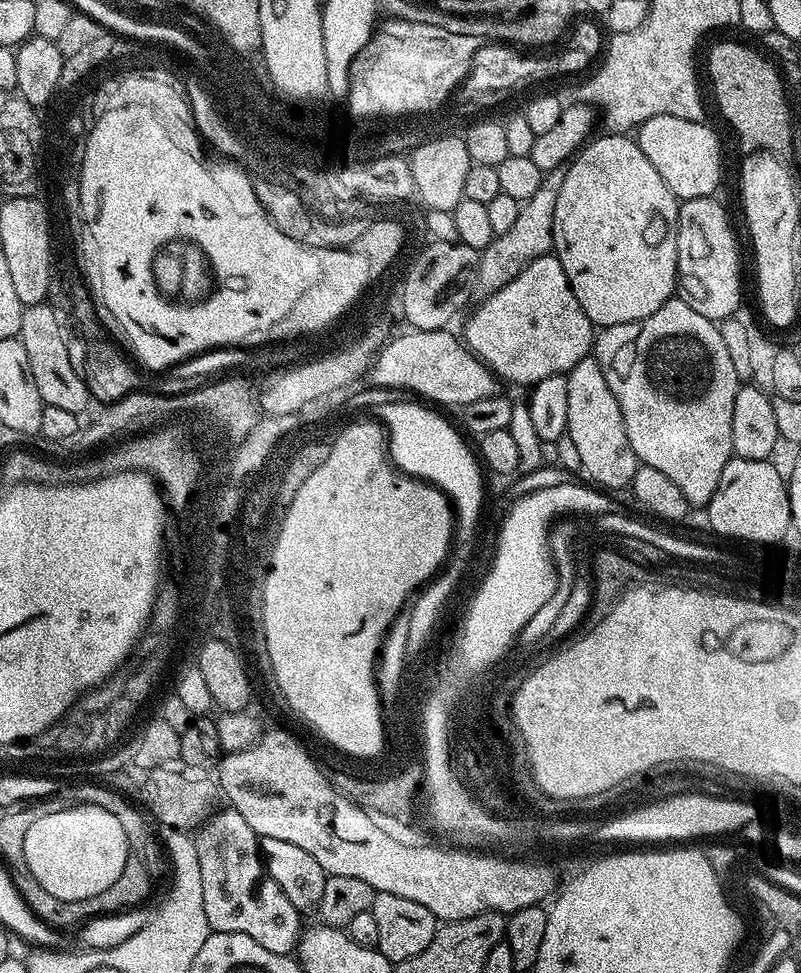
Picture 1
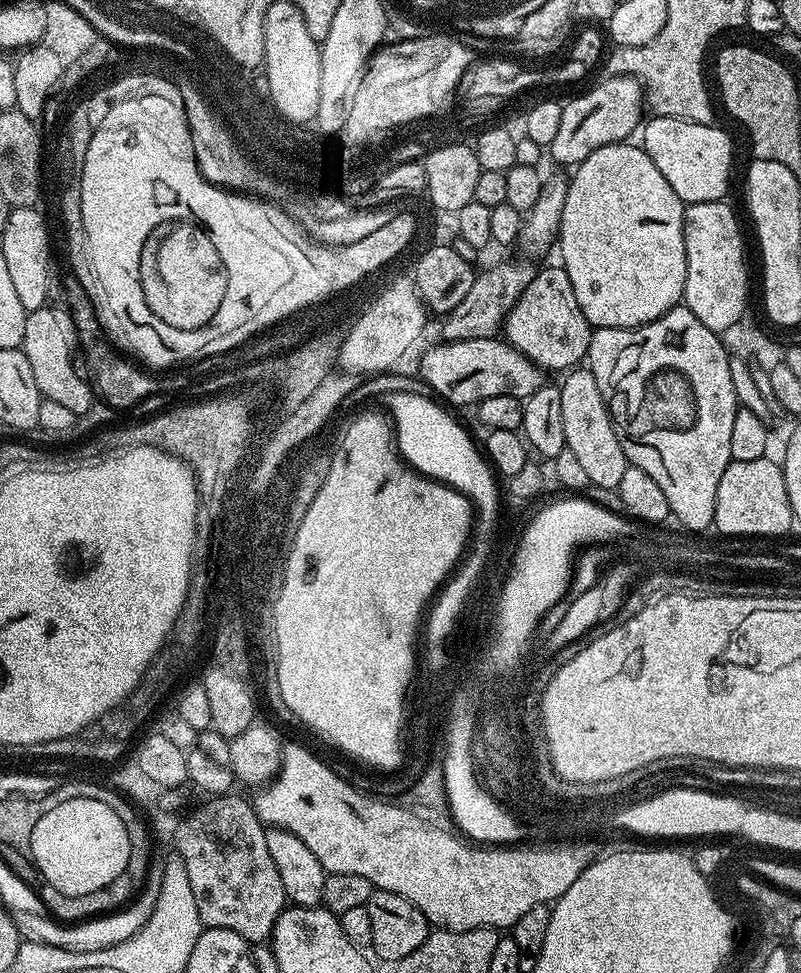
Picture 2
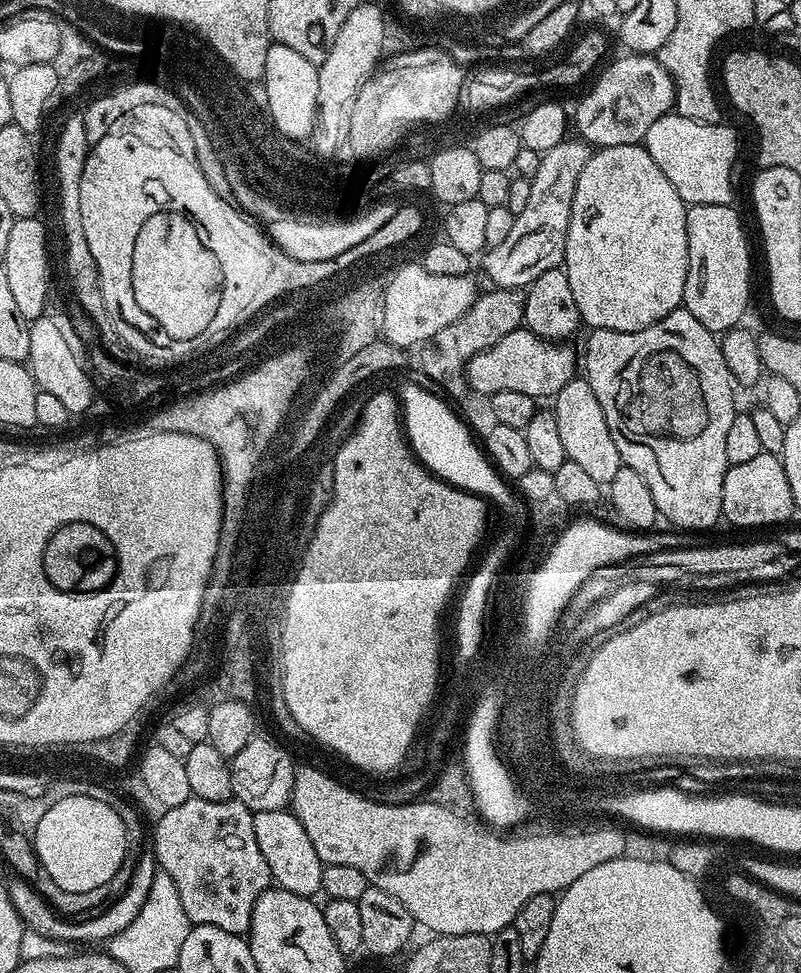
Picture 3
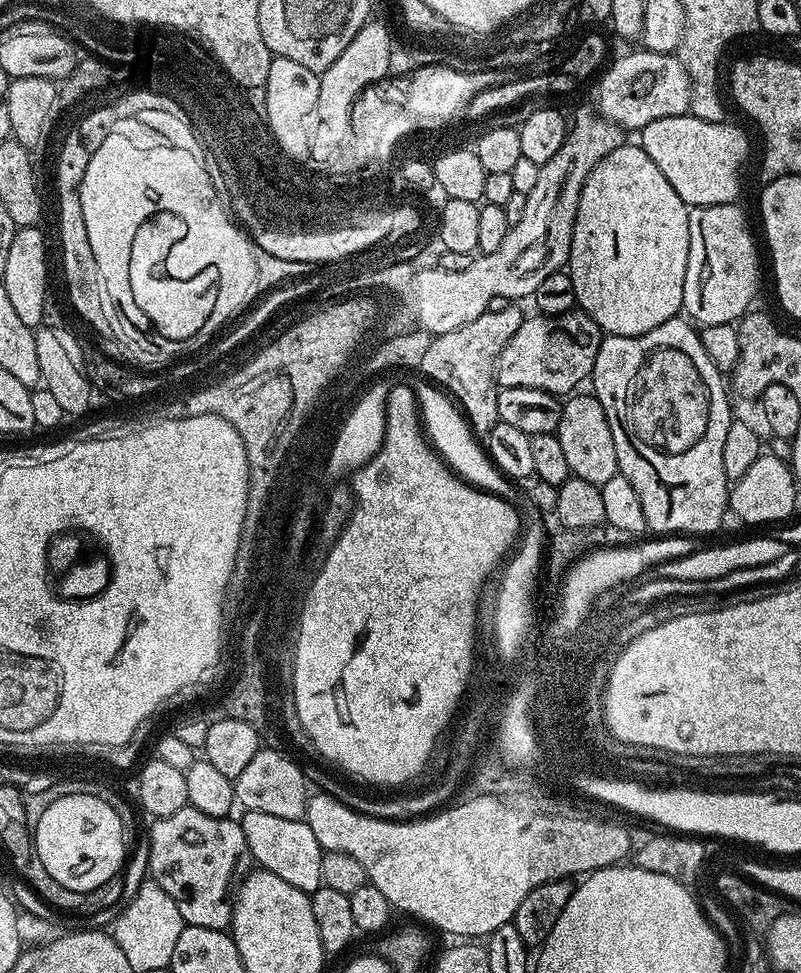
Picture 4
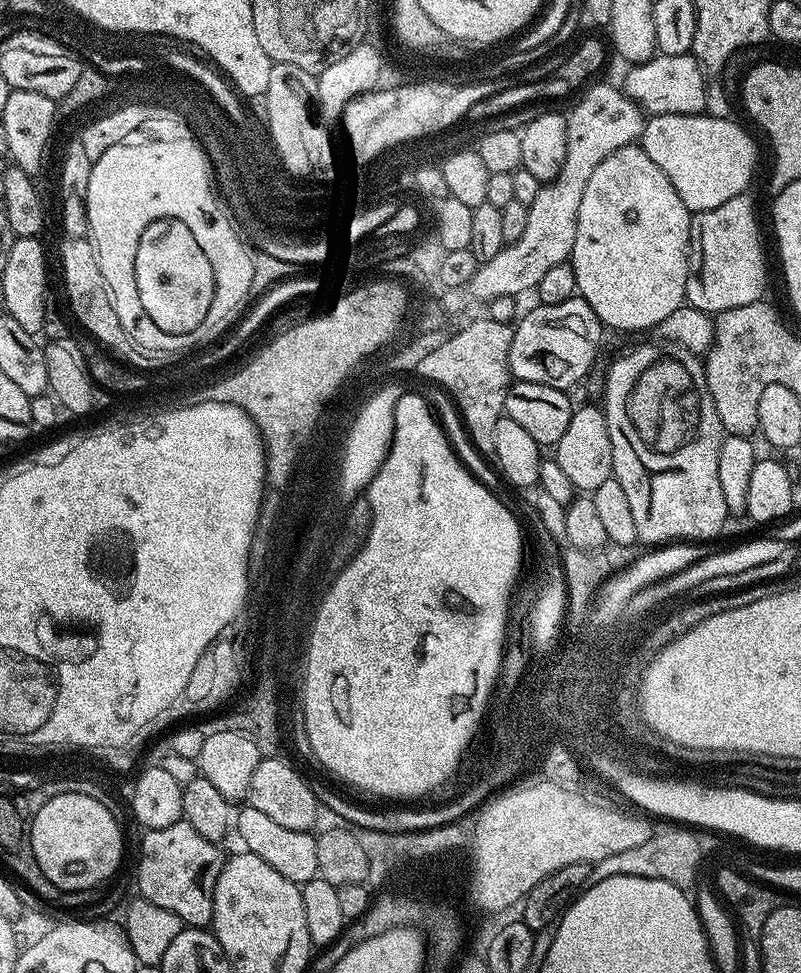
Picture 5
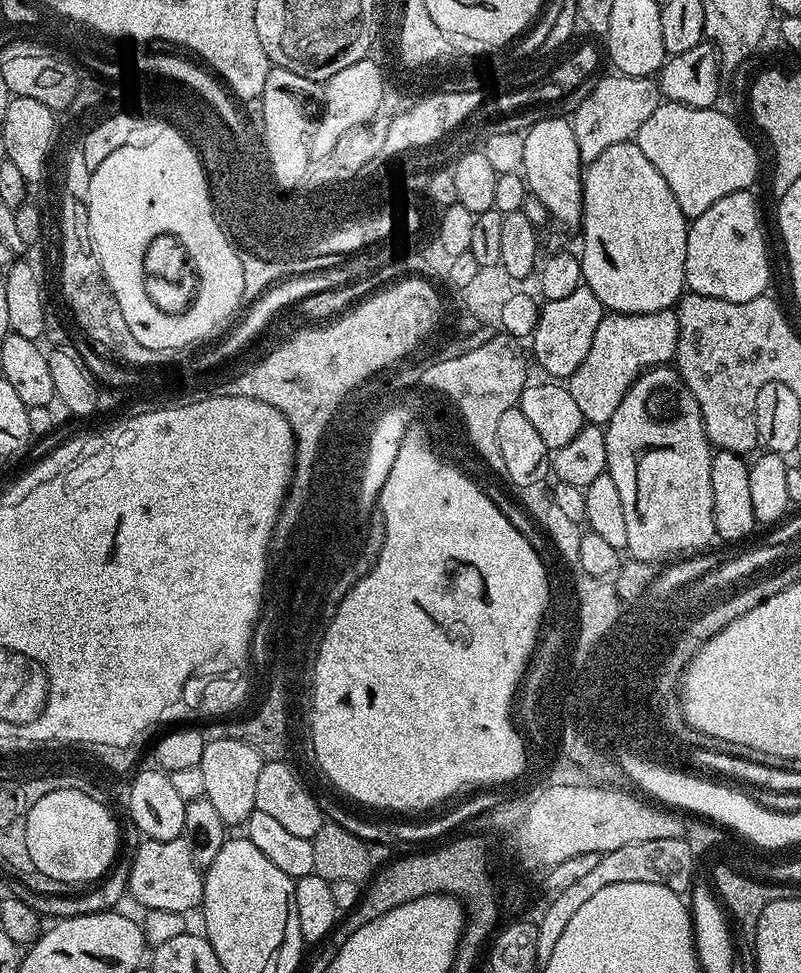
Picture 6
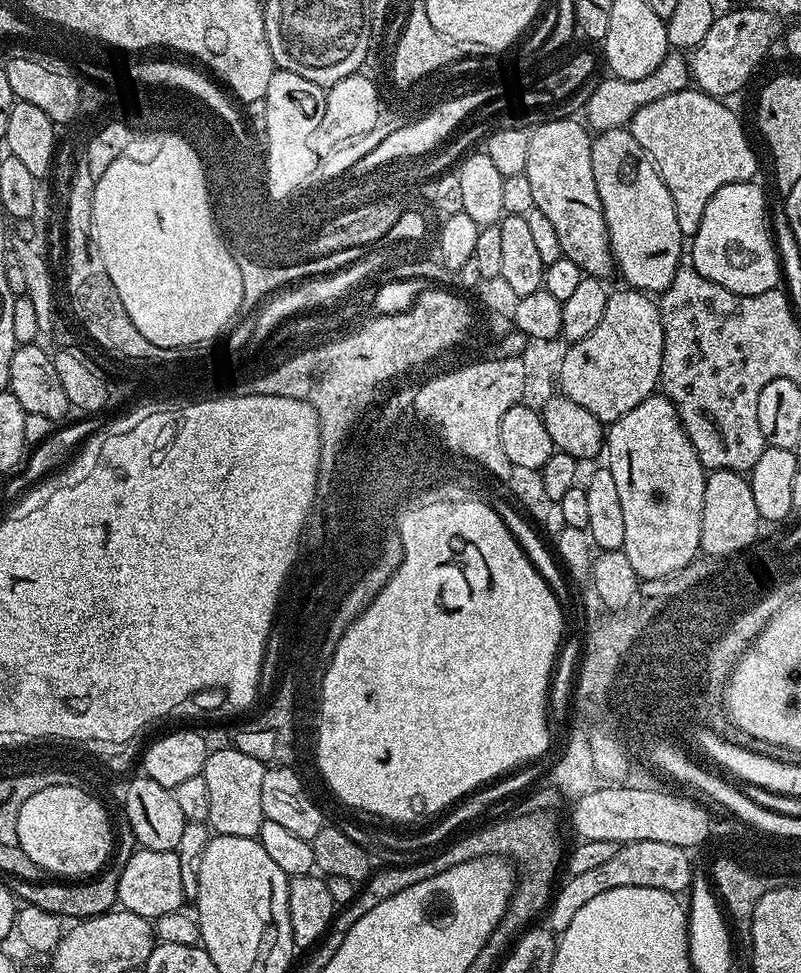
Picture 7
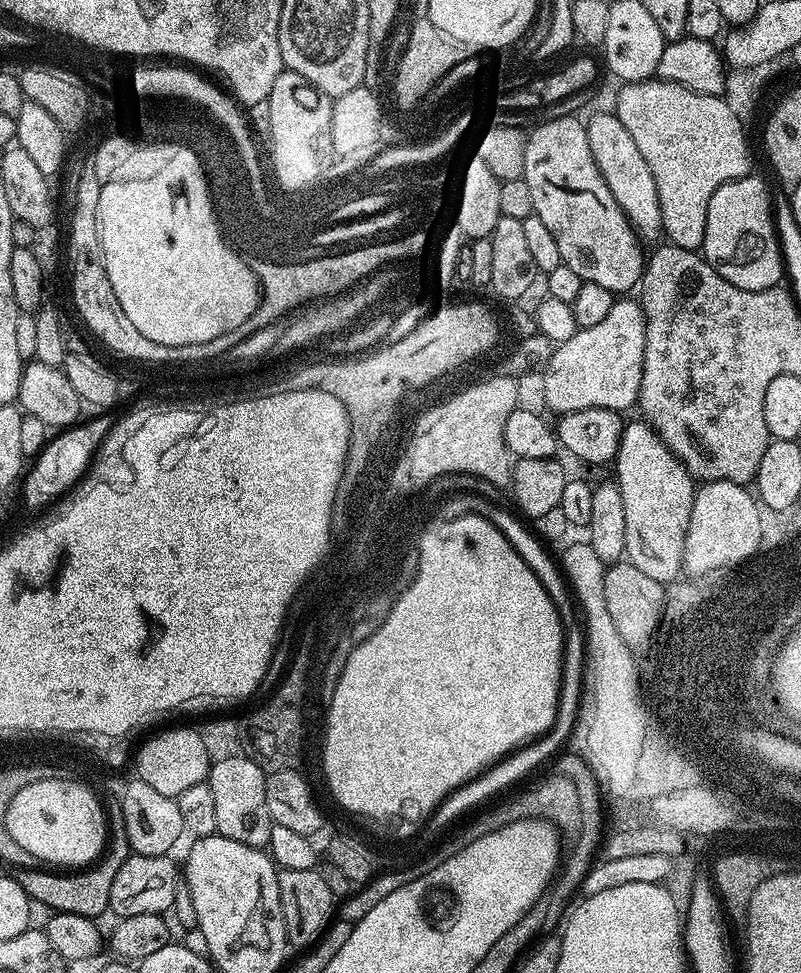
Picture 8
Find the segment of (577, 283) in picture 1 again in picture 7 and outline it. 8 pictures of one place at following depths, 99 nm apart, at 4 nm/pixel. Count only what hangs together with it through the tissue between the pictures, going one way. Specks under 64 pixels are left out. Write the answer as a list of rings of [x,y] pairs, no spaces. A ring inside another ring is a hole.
[[[615,128],[599,133],[592,141],[590,162],[594,166],[594,186],[598,188],[598,198],[604,211],[604,225],[608,231],[608,246],[612,254],[615,271],[620,272],[627,287],[649,294],[665,292],[676,271],[682,266],[680,255],[686,252],[686,237],[678,230],[678,218],[674,215],[674,198],[666,190],[659,170],[646,149],[634,138],[627,128]]]

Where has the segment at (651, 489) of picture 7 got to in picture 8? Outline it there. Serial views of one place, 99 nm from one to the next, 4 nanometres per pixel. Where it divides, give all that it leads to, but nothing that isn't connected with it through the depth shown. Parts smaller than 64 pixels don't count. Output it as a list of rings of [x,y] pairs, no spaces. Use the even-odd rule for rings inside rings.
[[[643,419],[625,423],[624,433],[614,461],[615,483],[622,490],[622,507],[626,509],[625,557],[642,574],[668,586],[681,575],[684,567],[686,530],[697,485],[682,462],[662,442],[660,435]]]

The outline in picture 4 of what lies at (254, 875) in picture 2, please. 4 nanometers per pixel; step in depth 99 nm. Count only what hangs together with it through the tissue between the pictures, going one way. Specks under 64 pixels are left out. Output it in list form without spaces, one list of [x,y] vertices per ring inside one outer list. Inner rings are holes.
[[[190,806],[153,819],[151,823],[152,829],[146,832],[149,840],[147,875],[174,898],[185,925],[225,931],[232,923],[232,875],[236,872],[236,863],[246,856],[240,823],[228,816],[202,814],[202,810]]]

